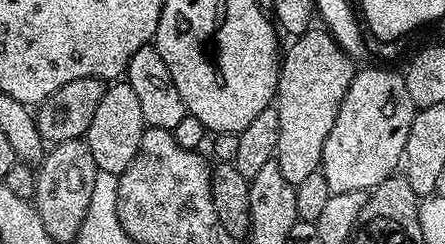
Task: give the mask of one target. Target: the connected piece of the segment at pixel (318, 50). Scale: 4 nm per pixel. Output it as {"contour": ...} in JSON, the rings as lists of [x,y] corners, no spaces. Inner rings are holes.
{"contour":[[[313,29],[295,36],[283,52],[274,105],[278,109],[278,145],[275,163],[286,181],[298,184],[321,170],[326,137],[334,129],[338,109],[350,89],[358,67],[336,44],[327,29]]]}

